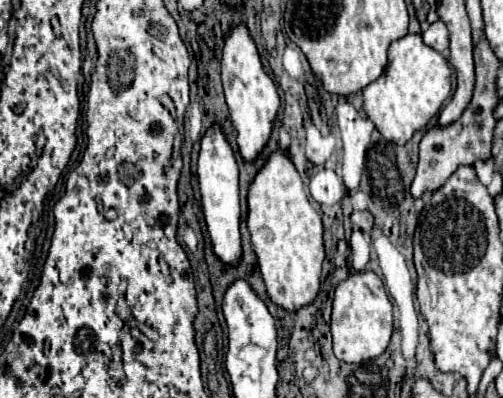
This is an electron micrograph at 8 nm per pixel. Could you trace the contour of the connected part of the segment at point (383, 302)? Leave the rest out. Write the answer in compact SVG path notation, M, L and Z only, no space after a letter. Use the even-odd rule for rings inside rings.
M352 272L336 286L332 302L330 332L334 340L334 354L342 362L364 362L378 358L393 333L393 306L384 290L382 280L374 272Z

